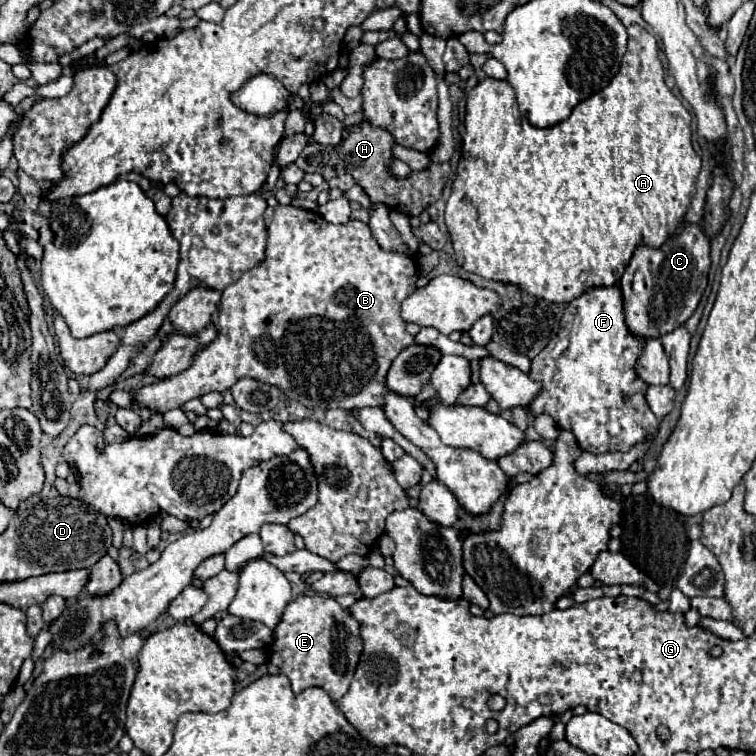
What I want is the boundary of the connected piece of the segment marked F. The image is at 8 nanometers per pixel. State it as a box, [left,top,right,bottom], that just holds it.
[530,285,658,453]

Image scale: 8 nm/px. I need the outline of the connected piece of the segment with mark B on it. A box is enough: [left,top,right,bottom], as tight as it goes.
[134,205,418,413]

